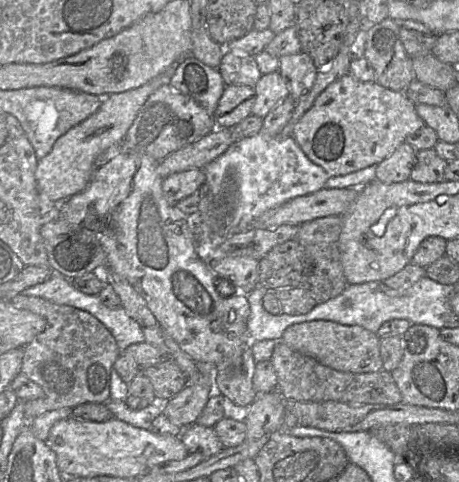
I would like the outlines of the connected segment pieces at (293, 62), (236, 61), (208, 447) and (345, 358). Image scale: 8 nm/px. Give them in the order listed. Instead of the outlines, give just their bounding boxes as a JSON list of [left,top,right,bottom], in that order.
[[279,51,318,101],[218,52,262,87],[180,423,223,458],[281,320,383,374]]

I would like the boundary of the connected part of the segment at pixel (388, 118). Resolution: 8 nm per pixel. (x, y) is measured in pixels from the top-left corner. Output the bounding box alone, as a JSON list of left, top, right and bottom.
[292,74,424,176]

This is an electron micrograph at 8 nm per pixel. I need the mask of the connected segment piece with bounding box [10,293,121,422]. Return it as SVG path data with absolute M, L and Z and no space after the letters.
M19 293L10 303L46 320L44 331L23 347L21 373L44 391L42 398L21 401L27 422L51 410L74 408L85 403L105 404L110 399L111 370L121 354L109 330L86 311L55 304L40 297Z

